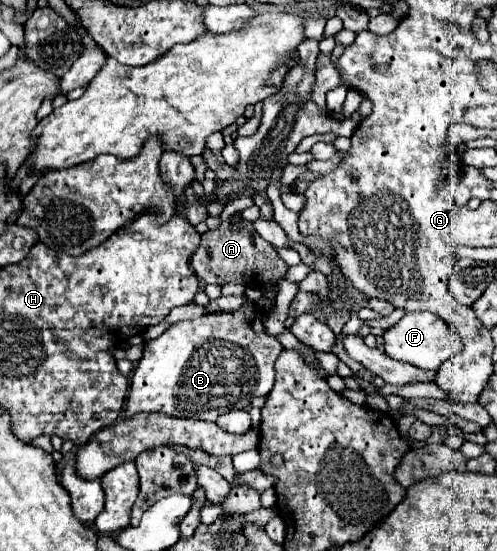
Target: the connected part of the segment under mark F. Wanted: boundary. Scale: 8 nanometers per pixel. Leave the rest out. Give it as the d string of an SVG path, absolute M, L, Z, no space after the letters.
M428 311L418 313L406 313L392 329L386 329L384 335L384 353L392 359L410 363L420 369L440 369L440 365L452 357L456 351L460 351L460 339L456 339L456 333L438 317Z

